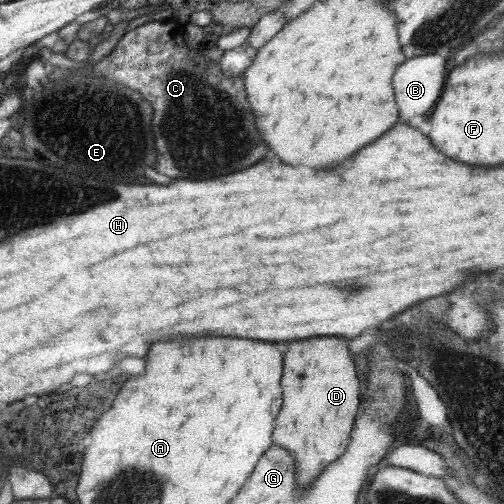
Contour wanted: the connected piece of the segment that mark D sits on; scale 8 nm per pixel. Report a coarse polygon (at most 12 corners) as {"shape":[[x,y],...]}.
{"shape":[[287,341],[271,440],[305,489],[349,444],[347,341]]}

